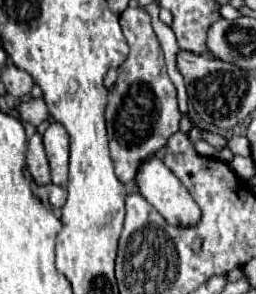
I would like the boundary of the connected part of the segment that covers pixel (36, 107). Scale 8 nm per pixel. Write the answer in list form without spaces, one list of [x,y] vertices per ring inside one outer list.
[[[30,99],[30,101],[20,101],[16,105],[16,111],[20,115],[22,121],[32,123],[34,127],[38,127],[42,121],[48,119],[48,111],[46,111],[46,103],[42,99]]]

